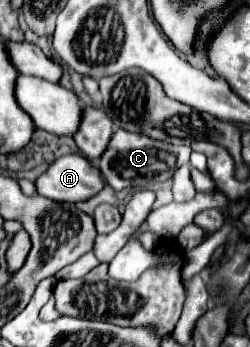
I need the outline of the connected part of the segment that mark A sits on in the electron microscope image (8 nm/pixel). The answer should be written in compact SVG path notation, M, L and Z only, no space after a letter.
M63 155L55 159L45 173L35 179L39 195L53 201L77 203L93 197L103 187L99 169L83 155Z

